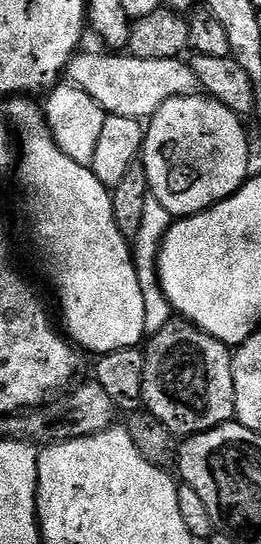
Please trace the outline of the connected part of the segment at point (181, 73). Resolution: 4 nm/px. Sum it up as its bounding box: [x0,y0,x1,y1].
[74,51,198,119]

